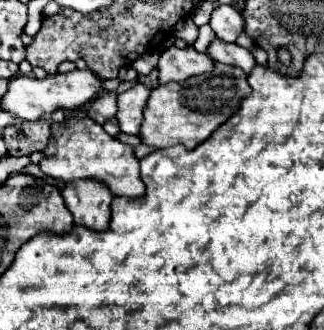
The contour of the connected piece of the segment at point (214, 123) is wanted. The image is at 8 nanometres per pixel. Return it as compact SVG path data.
M215 63L213 73L187 79L183 85L167 83L151 89L145 107L145 119L141 123L139 139L153 149L165 149L171 145L185 145L189 151L209 139L209 135L223 125L233 113L237 113L241 99L251 93L247 75L243 69Z

